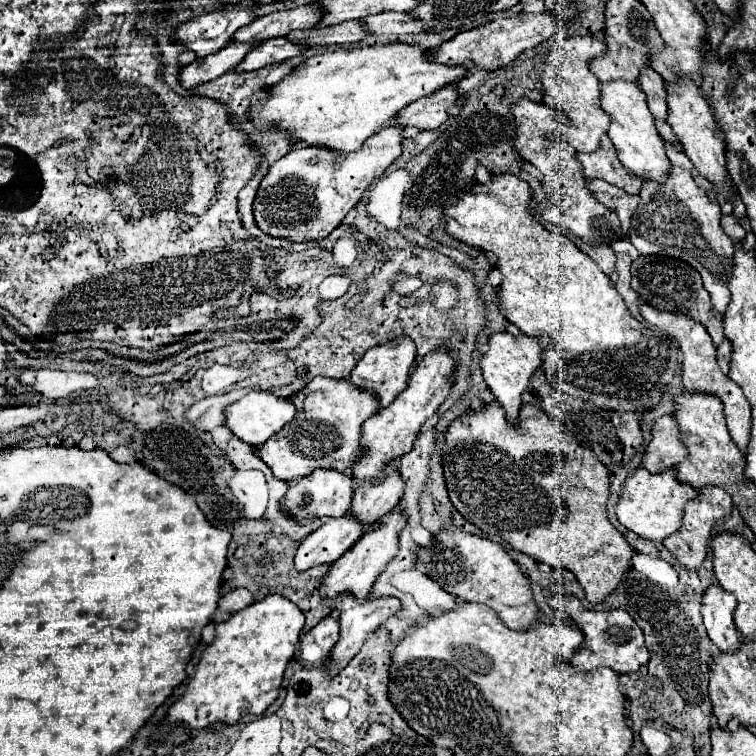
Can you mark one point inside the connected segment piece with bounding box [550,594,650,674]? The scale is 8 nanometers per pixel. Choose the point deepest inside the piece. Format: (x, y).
(611, 637)

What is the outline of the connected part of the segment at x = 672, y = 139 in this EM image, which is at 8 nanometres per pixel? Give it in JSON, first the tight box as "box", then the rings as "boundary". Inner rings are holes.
{"box":[656,120,682,151],"boundary":[[[656,120],[656,128],[658,128],[659,134],[670,142],[677,151],[682,149],[682,145],[679,143],[672,129],[666,124],[666,122],[658,122],[658,120]]]}

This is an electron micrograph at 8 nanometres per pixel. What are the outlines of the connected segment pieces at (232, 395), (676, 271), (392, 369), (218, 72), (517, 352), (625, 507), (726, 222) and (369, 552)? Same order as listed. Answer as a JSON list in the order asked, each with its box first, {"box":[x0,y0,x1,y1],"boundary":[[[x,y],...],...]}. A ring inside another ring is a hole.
[{"box":[185,388,256,432],"boundary":[[[256,388],[234,390],[234,392],[228,392],[228,394],[222,394],[222,396],[208,396],[208,398],[200,400],[198,404],[191,406],[185,418],[194,428],[198,428],[202,432],[212,432],[218,424],[224,422],[222,408],[236,402],[240,396],[244,396],[250,390],[256,390]]]},{"box":[632,256,724,346],"boundary":[[[638,256],[632,262],[632,288],[638,296],[658,310],[672,310],[698,320],[710,334],[714,346],[724,340],[724,324],[720,314],[712,314],[710,294],[704,290],[700,274],[686,262],[668,256]]]},{"box":[350,336,416,410],"boundary":[[[406,336],[394,338],[392,342],[370,348],[362,356],[362,360],[354,366],[354,370],[350,372],[350,382],[356,388],[372,392],[378,398],[380,410],[382,410],[382,408],[390,406],[396,400],[396,396],[404,390],[404,386],[408,386],[408,376],[410,376],[410,368],[414,366],[414,358],[416,358],[414,342],[410,338],[406,338]]]},{"box":[178,42,256,90],"boundary":[[[230,42],[226,48],[218,50],[216,54],[210,54],[208,58],[198,58],[192,64],[184,66],[180,70],[178,80],[186,90],[192,90],[208,80],[214,80],[214,78],[222,76],[224,72],[230,72],[236,64],[240,64],[244,54],[248,54],[248,50],[252,50],[252,46],[256,46],[256,44]]]},{"box":[480,332,544,420],"boundary":[[[496,332],[488,338],[488,352],[482,354],[480,358],[480,370],[482,376],[490,388],[490,392],[496,396],[496,400],[502,404],[506,418],[514,420],[518,418],[520,406],[522,406],[522,392],[526,390],[530,376],[536,368],[540,368],[542,358],[540,354],[544,352],[544,342],[536,336],[512,336],[508,332]]]},{"box":[616,468,698,542],"boundary":[[[636,468],[622,484],[620,500],[616,504],[616,518],[622,526],[626,526],[634,534],[660,542],[666,536],[680,530],[682,508],[688,500],[696,498],[696,494],[698,492],[692,486],[684,486],[684,482],[678,482],[674,470],[650,474],[648,470]]]},{"box":[720,214,746,240],"boundary":[[[724,214],[722,220],[720,220],[720,224],[722,224],[724,232],[726,232],[732,240],[742,240],[742,238],[746,236],[746,230],[740,226],[740,222],[738,222],[738,218],[736,218],[734,214]]]},{"box":[320,508,404,600],"boundary":[[[396,508],[394,512],[386,514],[380,522],[372,524],[364,534],[362,538],[338,560],[330,566],[328,574],[324,576],[322,580],[322,588],[320,588],[320,594],[322,598],[328,598],[328,600],[334,600],[336,596],[340,594],[350,594],[354,598],[360,598],[364,600],[368,594],[370,594],[370,588],[374,584],[374,580],[378,578],[378,574],[386,568],[386,564],[398,554],[398,534],[400,530],[404,528],[404,514]]]}]

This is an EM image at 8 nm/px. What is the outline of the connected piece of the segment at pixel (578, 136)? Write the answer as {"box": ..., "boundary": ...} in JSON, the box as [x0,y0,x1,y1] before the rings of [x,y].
{"box":[542,36,610,152],"boundary":[[[572,36],[550,50],[546,58],[546,68],[542,72],[544,102],[556,110],[556,116],[566,116],[568,122],[560,126],[560,140],[572,144],[578,152],[596,152],[600,136],[606,134],[610,126],[608,114],[600,110],[600,90],[598,78],[590,72],[588,60],[606,52],[606,44],[594,36]]]}

